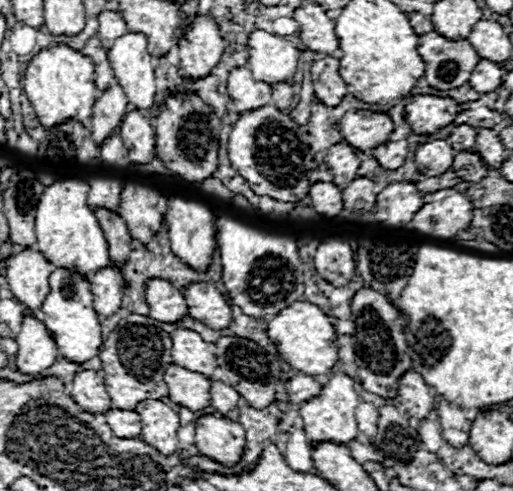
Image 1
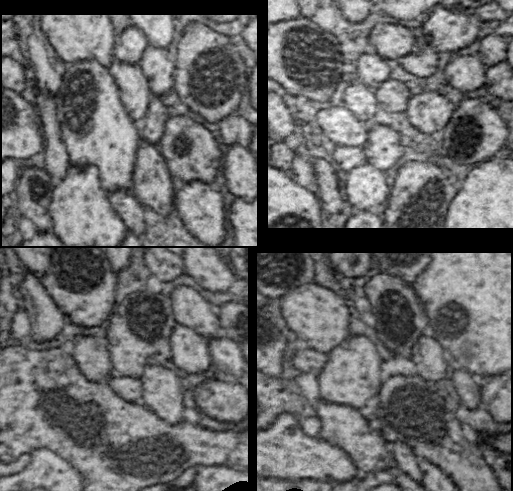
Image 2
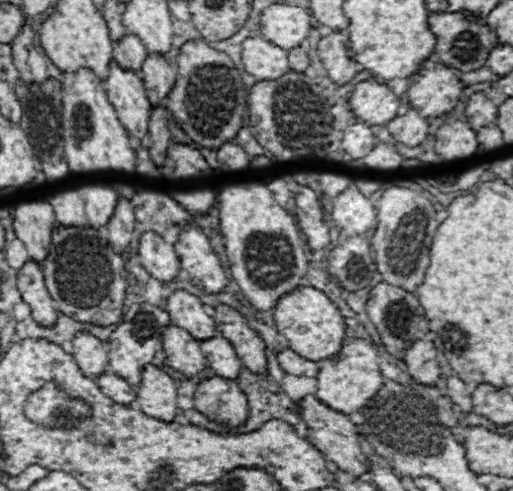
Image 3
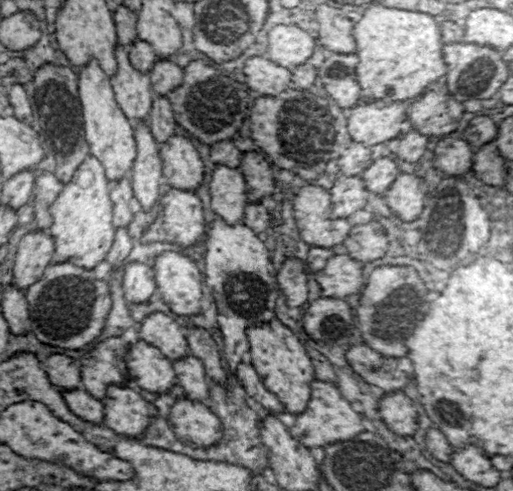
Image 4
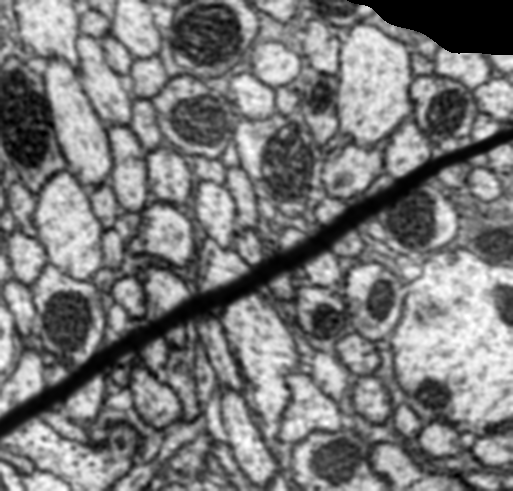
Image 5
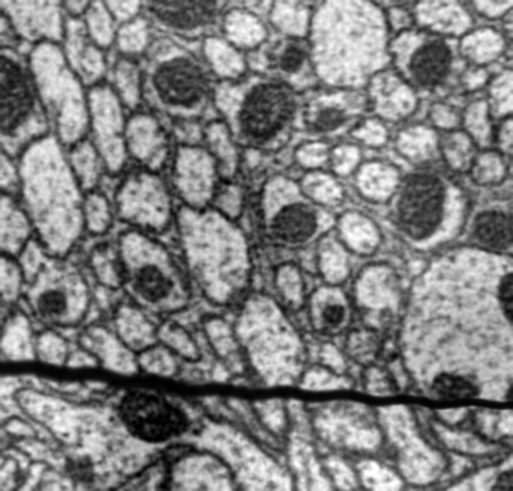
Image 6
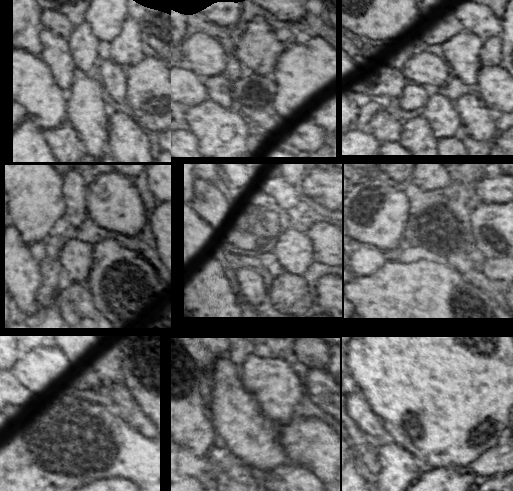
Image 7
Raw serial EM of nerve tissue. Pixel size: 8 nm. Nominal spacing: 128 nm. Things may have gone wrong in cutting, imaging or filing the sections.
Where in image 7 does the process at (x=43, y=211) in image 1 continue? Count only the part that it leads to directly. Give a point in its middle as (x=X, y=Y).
(x=36, y=202)

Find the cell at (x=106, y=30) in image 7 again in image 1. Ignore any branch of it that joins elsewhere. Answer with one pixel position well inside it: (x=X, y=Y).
(x=127, y=58)

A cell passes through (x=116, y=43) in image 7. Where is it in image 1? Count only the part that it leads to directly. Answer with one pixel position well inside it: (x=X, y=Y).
(x=137, y=134)

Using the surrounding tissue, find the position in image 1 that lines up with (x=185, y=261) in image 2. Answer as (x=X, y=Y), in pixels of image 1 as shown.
(x=173, y=289)

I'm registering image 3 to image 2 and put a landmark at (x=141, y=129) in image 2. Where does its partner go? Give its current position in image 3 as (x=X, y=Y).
(x=145, y=166)

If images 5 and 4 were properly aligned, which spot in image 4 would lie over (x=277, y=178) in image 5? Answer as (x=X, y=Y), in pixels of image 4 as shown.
(x=294, y=140)

